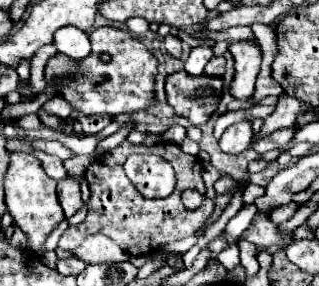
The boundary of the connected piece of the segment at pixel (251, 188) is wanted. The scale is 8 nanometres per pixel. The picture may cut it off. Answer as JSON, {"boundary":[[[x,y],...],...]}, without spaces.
{"boundary":[[[250,183],[243,191],[243,202],[244,204],[251,204],[256,198],[263,196],[264,193],[265,189],[263,187]]]}

